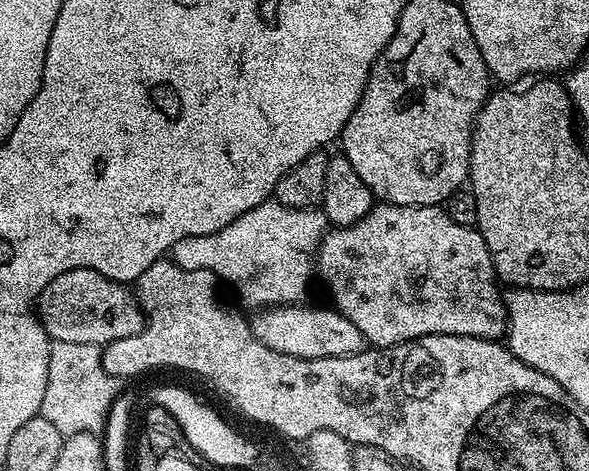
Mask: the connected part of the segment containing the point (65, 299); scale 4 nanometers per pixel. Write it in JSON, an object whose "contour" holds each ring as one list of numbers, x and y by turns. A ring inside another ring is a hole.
{"contour":[[78,267,72,271,61,273,45,285,37,300,37,318,45,329,48,340,60,343,73,341,77,345,93,345,99,347,113,341,121,341,125,337,133,337,143,329,145,316,130,286,114,283,103,276,102,271]]}

